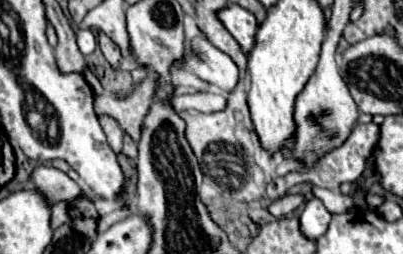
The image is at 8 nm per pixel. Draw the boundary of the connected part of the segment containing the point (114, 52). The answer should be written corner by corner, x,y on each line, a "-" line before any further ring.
99,31
99,47
101,47
105,59
109,61
109,65
115,67
115,69
119,69
121,63
123,63
123,55
121,55
119,47
105,33
101,33
101,31

